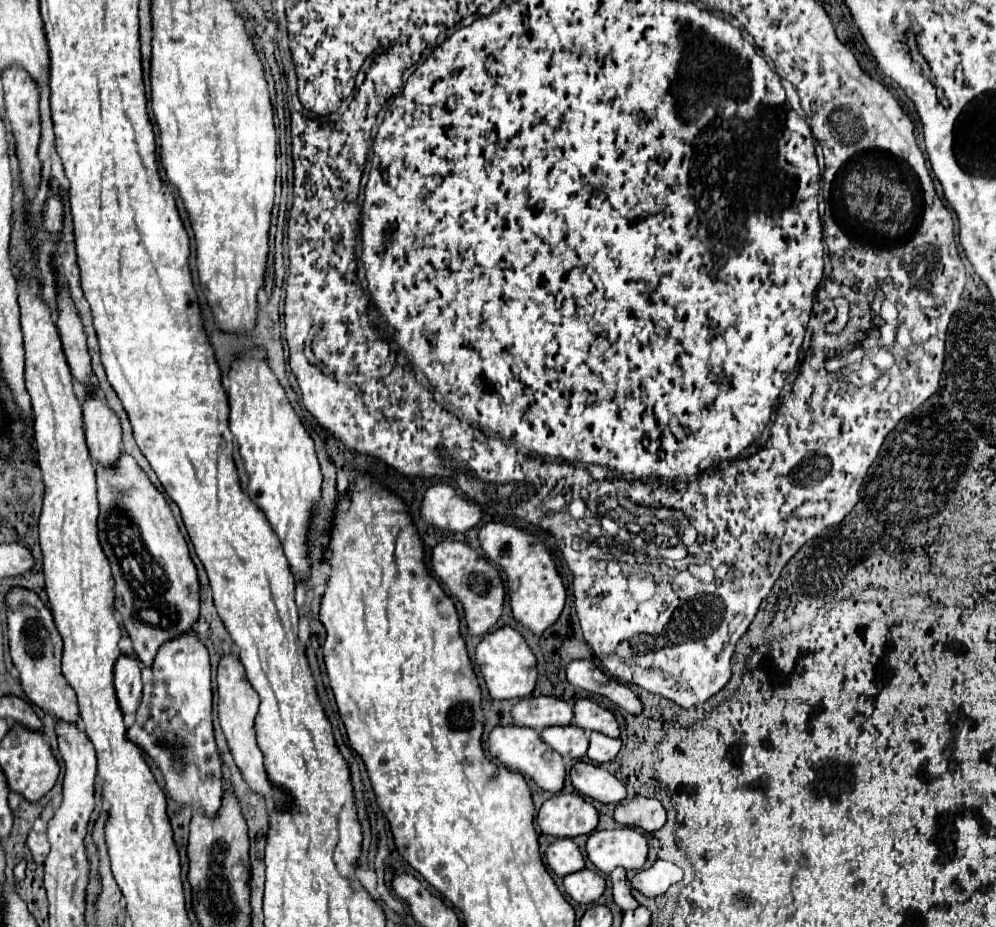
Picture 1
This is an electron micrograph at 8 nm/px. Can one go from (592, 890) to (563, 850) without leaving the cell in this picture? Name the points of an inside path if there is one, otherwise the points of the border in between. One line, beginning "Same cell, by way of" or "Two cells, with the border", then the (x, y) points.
Two cells, with the border (559, 880), (563, 879), (564, 876), (567, 876), (572, 872), (579, 872), (580, 870), (583, 870), (585, 867)

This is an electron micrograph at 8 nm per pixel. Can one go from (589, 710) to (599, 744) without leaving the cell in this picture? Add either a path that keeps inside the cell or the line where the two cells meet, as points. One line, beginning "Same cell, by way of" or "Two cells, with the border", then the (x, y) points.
Two cells, with the border (589, 733), (596, 731), (601, 732), (602, 734), (609, 736), (610, 738), (619, 739)

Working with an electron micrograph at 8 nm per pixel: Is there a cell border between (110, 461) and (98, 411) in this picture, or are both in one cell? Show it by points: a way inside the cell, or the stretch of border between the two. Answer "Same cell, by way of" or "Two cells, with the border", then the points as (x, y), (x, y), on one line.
Same cell, by way of (102, 436)

